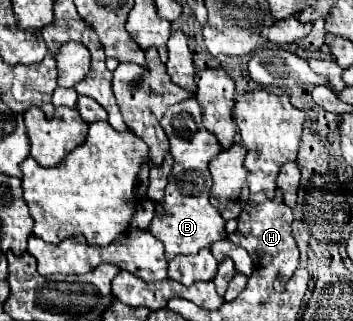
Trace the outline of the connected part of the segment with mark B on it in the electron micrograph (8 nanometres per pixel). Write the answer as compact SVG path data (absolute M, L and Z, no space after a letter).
M192 97L178 105L172 105L160 121L170 141L170 153L174 157L174 167L168 177L166 195L156 205L156 213L154 213L154 219L148 231L156 239L162 241L164 255L168 261L174 259L176 255L194 255L202 247L210 247L214 241L226 239L226 231L224 231L226 221L216 213L216 207L212 207L208 199L210 187L212 187L208 161L220 153L220 143L202 125L200 113L202 113L200 105Z

